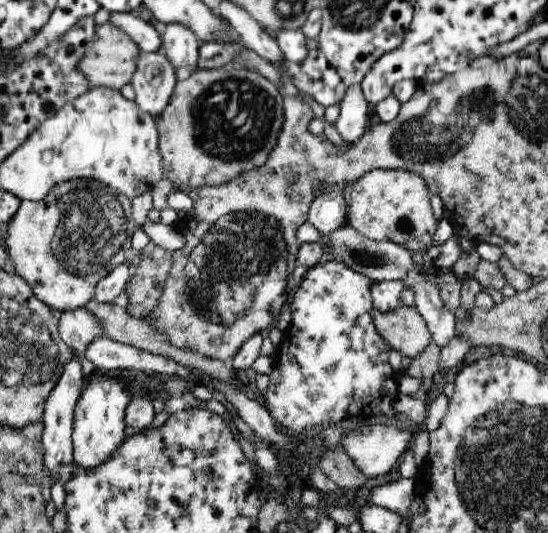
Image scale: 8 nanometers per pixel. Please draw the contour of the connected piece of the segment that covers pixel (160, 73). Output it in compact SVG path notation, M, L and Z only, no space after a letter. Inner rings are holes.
M162 51L142 53L135 61L135 73L130 81L136 93L137 105L152 116L159 115L173 95L177 73Z

